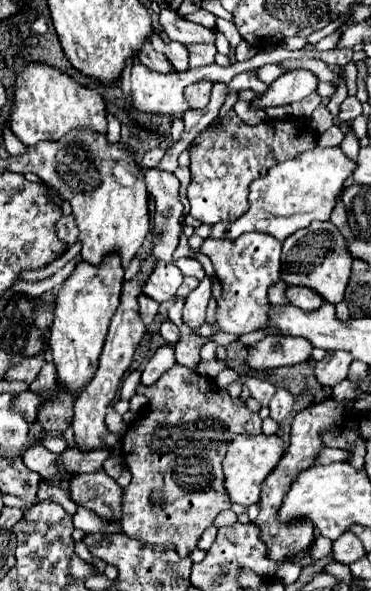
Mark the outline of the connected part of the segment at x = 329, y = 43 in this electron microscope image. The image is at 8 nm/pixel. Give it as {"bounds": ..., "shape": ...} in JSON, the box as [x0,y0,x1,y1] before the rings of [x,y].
{"bounds":[303,30,342,51],"shape":[[[336,30],[335,32],[331,33],[321,41],[316,44],[307,44],[303,50],[315,50],[315,51],[325,51],[329,49],[333,49],[336,47],[337,42],[339,41],[339,36],[341,36],[342,32]]]}

